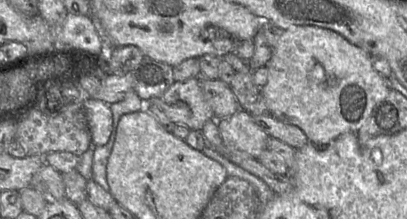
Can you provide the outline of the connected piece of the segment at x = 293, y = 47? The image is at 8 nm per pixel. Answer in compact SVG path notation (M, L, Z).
M293 25L285 29L266 67L268 79L261 92L268 113L302 129L309 142L316 146L327 146L344 133L356 133L391 89L388 79L374 69L370 54L339 33L312 25Z

